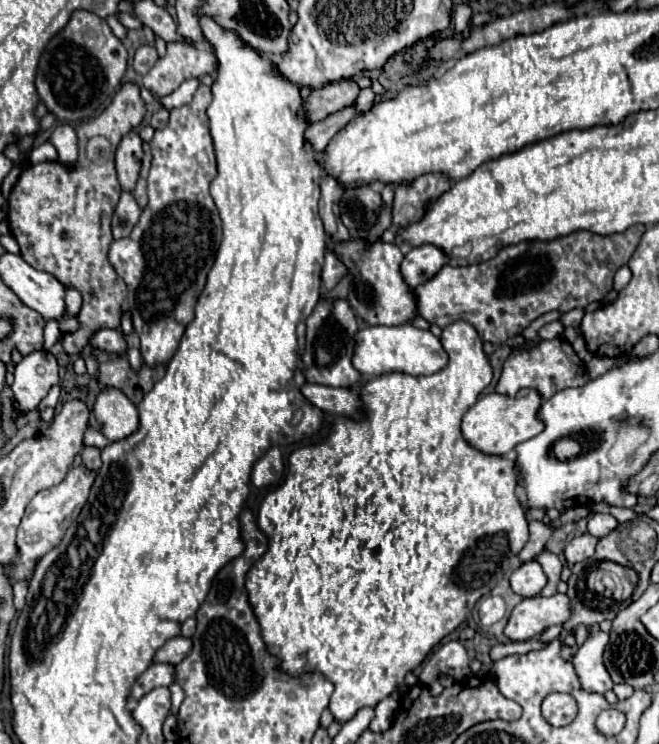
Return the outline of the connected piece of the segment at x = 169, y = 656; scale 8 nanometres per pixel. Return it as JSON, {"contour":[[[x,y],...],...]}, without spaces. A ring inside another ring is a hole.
{"contour":[[[178,635],[178,637],[170,639],[166,645],[162,645],[162,649],[158,649],[154,661],[178,665],[180,661],[184,661],[184,657],[190,655],[190,649],[192,649],[192,639]]]}

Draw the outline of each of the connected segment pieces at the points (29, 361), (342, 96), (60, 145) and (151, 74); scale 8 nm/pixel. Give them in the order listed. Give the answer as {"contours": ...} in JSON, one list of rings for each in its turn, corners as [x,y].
{"contours":[[[[34,351],[24,357],[14,371],[12,391],[20,411],[36,409],[48,395],[50,387],[58,383],[58,363],[50,351]]],[[[344,79],[338,83],[328,83],[322,89],[316,89],[306,99],[306,111],[310,121],[320,121],[330,113],[336,113],[344,109],[346,105],[352,105],[358,97],[360,87],[352,79]]],[[[60,123],[52,131],[52,135],[50,135],[48,141],[56,147],[58,161],[62,165],[68,165],[68,167],[78,165],[78,137],[76,137],[76,131],[74,131],[72,125]]],[[[168,43],[166,57],[142,77],[142,85],[154,95],[170,95],[180,87],[182,81],[190,77],[210,75],[216,67],[216,57],[212,51],[200,51],[184,43]]]]}

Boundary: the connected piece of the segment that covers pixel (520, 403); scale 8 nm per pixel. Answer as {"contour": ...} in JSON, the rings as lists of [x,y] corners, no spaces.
{"contour":[[[520,389],[518,395],[506,397],[500,393],[488,393],[482,395],[474,407],[468,409],[468,413],[462,419],[462,435],[464,439],[490,455],[506,455],[508,451],[512,451],[518,443],[524,443],[532,437],[536,437],[538,433],[542,433],[544,425],[538,417],[542,407],[542,395],[536,389]]]}

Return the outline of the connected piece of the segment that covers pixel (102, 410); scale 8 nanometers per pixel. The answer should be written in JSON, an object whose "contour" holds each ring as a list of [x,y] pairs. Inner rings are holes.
{"contour":[[[114,387],[100,391],[94,405],[94,415],[100,423],[102,433],[110,441],[122,441],[138,429],[136,405],[132,405],[126,395]]]}

